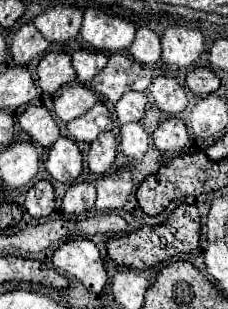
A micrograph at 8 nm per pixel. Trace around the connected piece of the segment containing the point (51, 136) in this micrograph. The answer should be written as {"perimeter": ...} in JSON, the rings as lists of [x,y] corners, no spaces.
{"perimeter":[[[29,106],[19,116],[19,124],[23,132],[27,132],[31,140],[43,148],[49,148],[59,138],[59,126],[45,106]]]}

